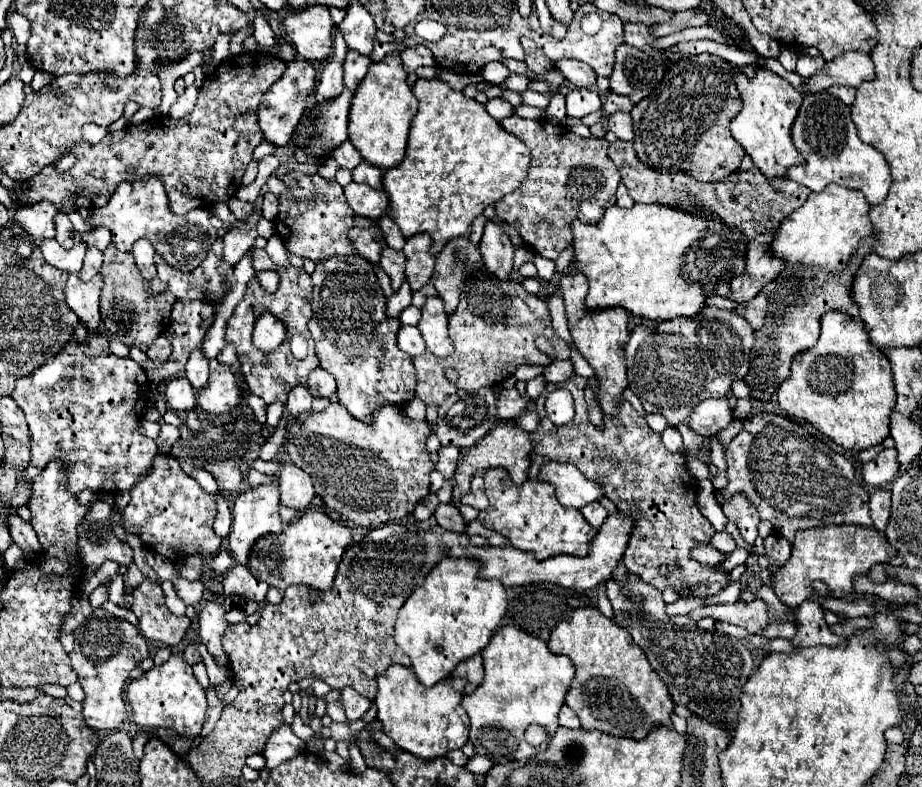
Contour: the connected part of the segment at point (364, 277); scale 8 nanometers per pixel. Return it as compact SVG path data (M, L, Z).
M333 256L325 264L317 264L313 272L313 318L309 320L309 332L315 342L315 354L329 374L337 380L337 398L349 410L349 414L365 424L373 420L377 408L393 404L403 406L415 398L415 368L411 356L397 348L399 320L387 318L385 296L373 272L373 264L361 256Z

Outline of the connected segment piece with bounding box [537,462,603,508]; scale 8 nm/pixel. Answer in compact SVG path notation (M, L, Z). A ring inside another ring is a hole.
M545 462L537 476L541 482L549 482L557 488L557 500L569 508L583 508L603 498L603 488L587 480L573 464Z

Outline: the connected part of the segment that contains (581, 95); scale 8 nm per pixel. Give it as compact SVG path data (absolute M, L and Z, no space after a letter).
M575 88L567 92L567 114L583 118L595 110L601 110L601 96L591 88Z

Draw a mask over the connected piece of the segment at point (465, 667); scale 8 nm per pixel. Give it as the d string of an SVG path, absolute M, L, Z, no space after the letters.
M475 654L471 660L461 662L451 676L465 678L465 680L469 682L469 684L465 686L465 694L473 692L473 690L481 684L481 680L483 680L483 658L481 658L481 654Z

